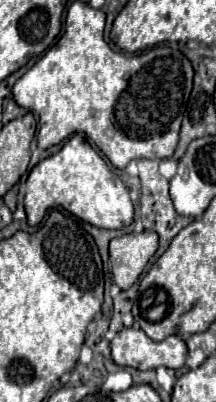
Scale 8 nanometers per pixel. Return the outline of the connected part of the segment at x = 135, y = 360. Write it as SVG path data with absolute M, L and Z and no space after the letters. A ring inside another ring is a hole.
M138 326L122 328L110 342L112 358L118 366L152 370L158 366L182 368L188 348L180 336L168 336L162 342L150 340Z

